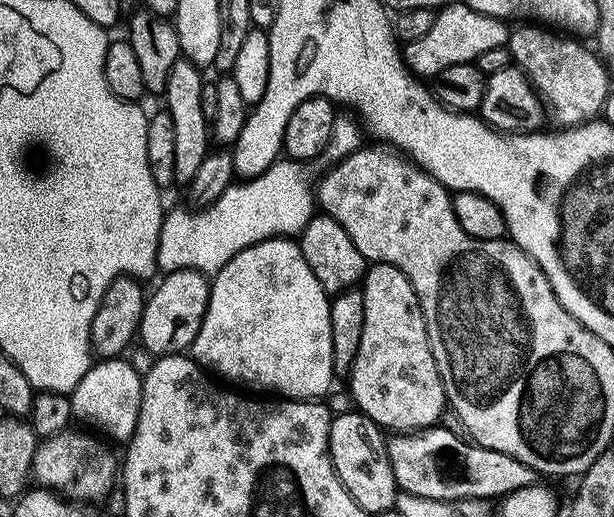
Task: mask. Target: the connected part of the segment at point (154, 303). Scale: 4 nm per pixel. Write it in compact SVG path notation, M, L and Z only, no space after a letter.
M179 269L178 271L167 274L163 279L165 281L153 293L151 290L150 296L144 302L144 314L142 315L138 341L139 344L144 344L152 352L152 355L184 353L198 335L204 313L208 309L210 281L205 274L199 273L197 269Z

